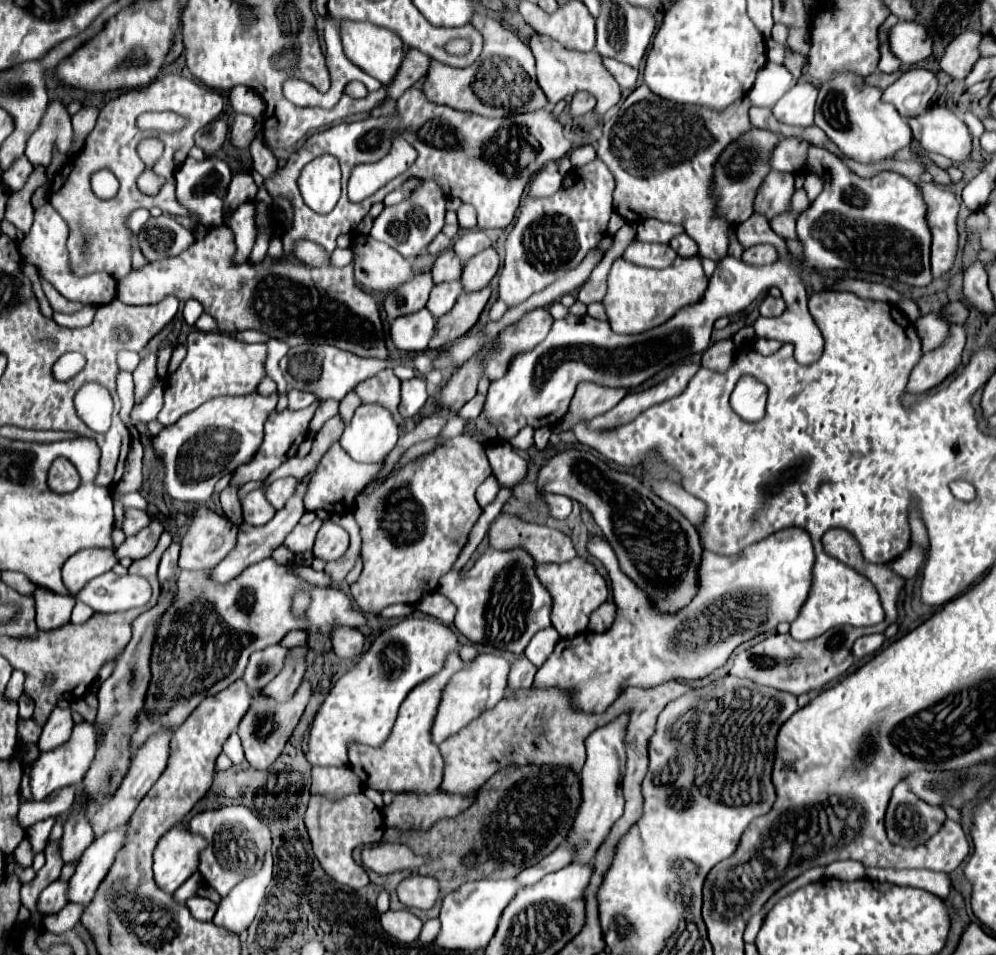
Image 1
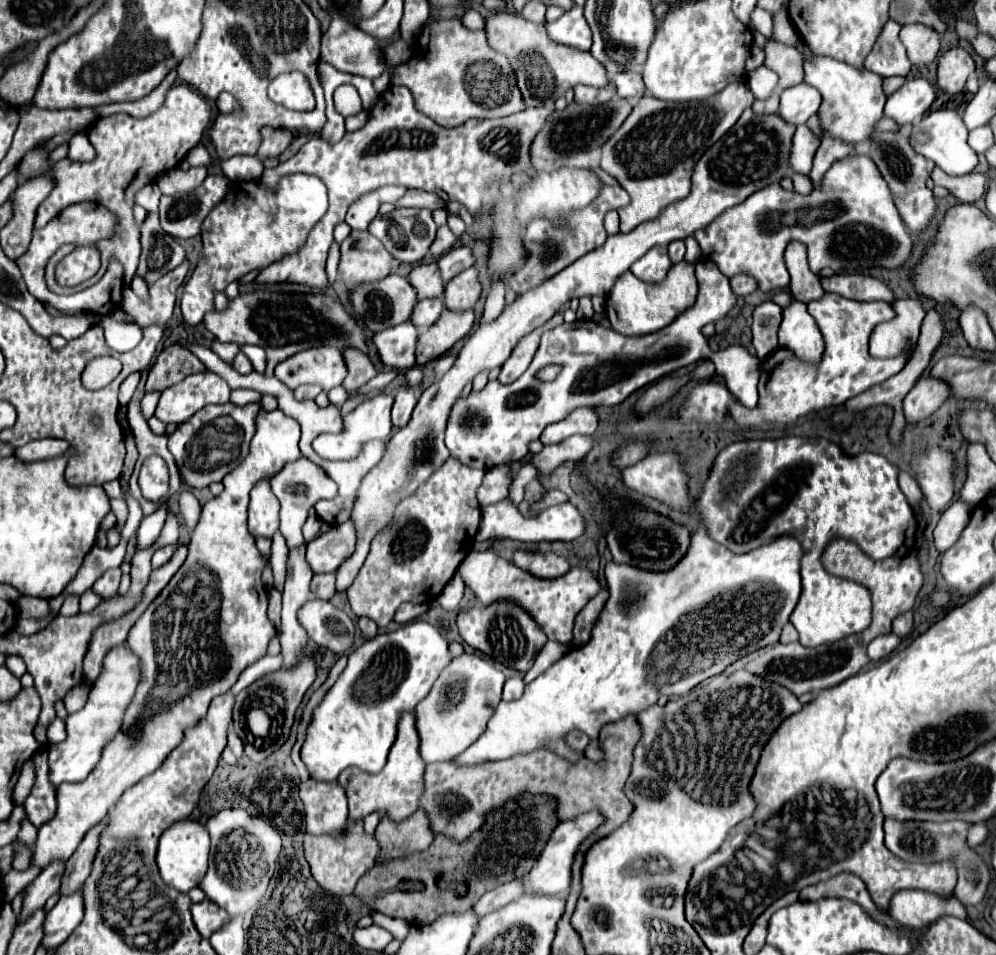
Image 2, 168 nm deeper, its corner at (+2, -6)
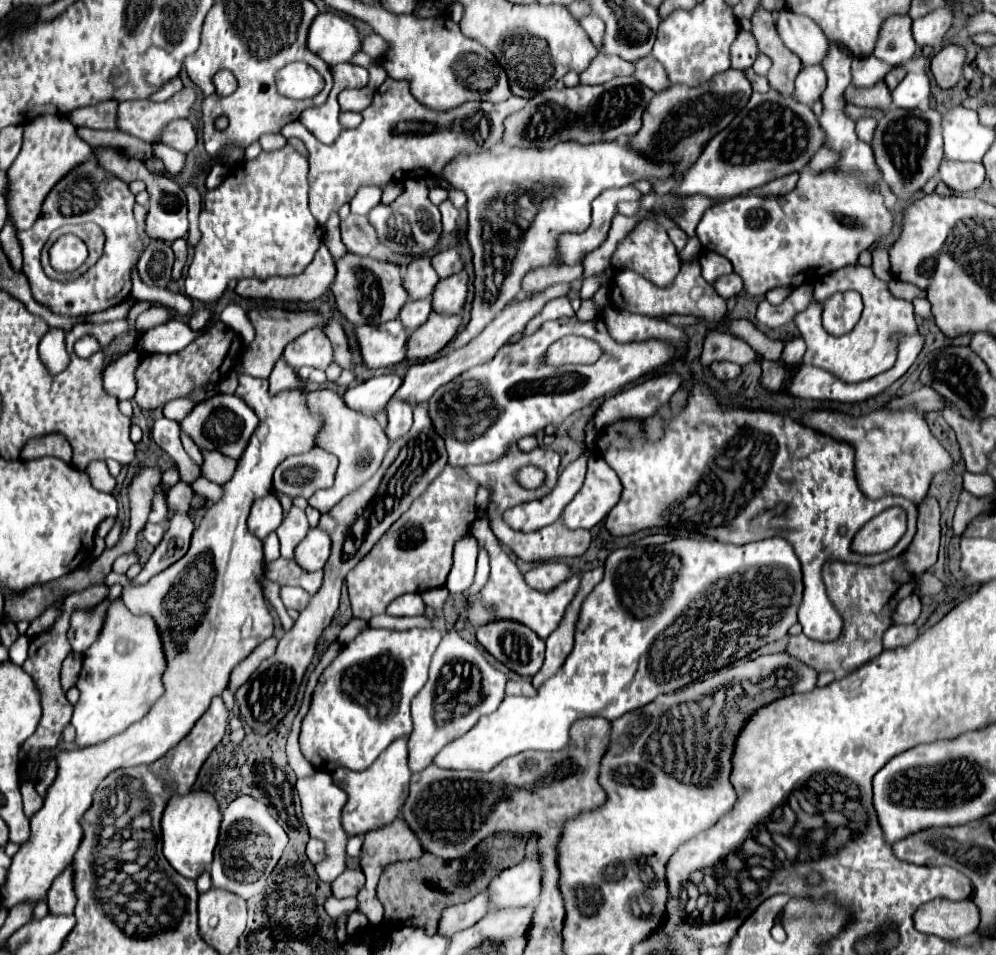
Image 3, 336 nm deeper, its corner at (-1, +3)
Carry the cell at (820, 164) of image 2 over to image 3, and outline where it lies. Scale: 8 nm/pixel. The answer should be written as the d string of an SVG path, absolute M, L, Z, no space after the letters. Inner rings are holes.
M862 116L856 120L856 134L862 142L872 142L872 134L876 130L876 120L870 118L870 116Z

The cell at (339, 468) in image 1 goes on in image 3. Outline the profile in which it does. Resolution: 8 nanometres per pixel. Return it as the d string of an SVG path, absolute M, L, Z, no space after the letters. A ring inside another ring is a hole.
M316 390L308 394L308 404L312 410L320 412L326 418L324 428L318 434L318 446L332 452L338 458L338 470L334 476L334 486L326 488L326 490L318 490L308 498L308 504L312 508L316 508L318 512L328 512L334 504L338 504L344 496L352 494L354 490L358 490L364 482L368 482L380 468L384 454L390 448L390 442L384 434L384 428L374 420L368 418L364 414L358 414L354 410L350 410L344 400L332 392L332 390Z

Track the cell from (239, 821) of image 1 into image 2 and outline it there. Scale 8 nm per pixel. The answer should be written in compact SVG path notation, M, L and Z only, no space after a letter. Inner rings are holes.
M243 809L219 811L207 821L205 827L211 835L211 853L209 869L199 883L199 889L203 889L205 895L229 915L247 913L251 907L255 907L259 897L265 893L269 879L273 877L281 851L281 837L271 825L251 817Z

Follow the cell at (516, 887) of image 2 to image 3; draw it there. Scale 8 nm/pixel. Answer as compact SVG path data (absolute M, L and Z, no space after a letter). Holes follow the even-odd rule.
M482 892L464 904L444 908L444 914L440 916L440 924L438 924L438 934L452 936L454 932L476 924L488 912L488 908L490 908L488 892Z

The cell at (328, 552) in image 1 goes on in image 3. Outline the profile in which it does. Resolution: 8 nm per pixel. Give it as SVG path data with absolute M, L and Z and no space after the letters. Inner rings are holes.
M312 528L294 550L296 564L306 572L322 570L328 560L328 554L330 554L330 538L318 528Z

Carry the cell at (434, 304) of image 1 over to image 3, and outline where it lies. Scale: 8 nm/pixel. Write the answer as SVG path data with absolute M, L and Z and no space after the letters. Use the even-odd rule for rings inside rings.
M426 298L426 300L414 300L414 302L406 302L406 306L400 310L398 318L404 324L404 330L412 332L418 326L422 326L424 320L428 320L430 312L432 312L430 298Z

